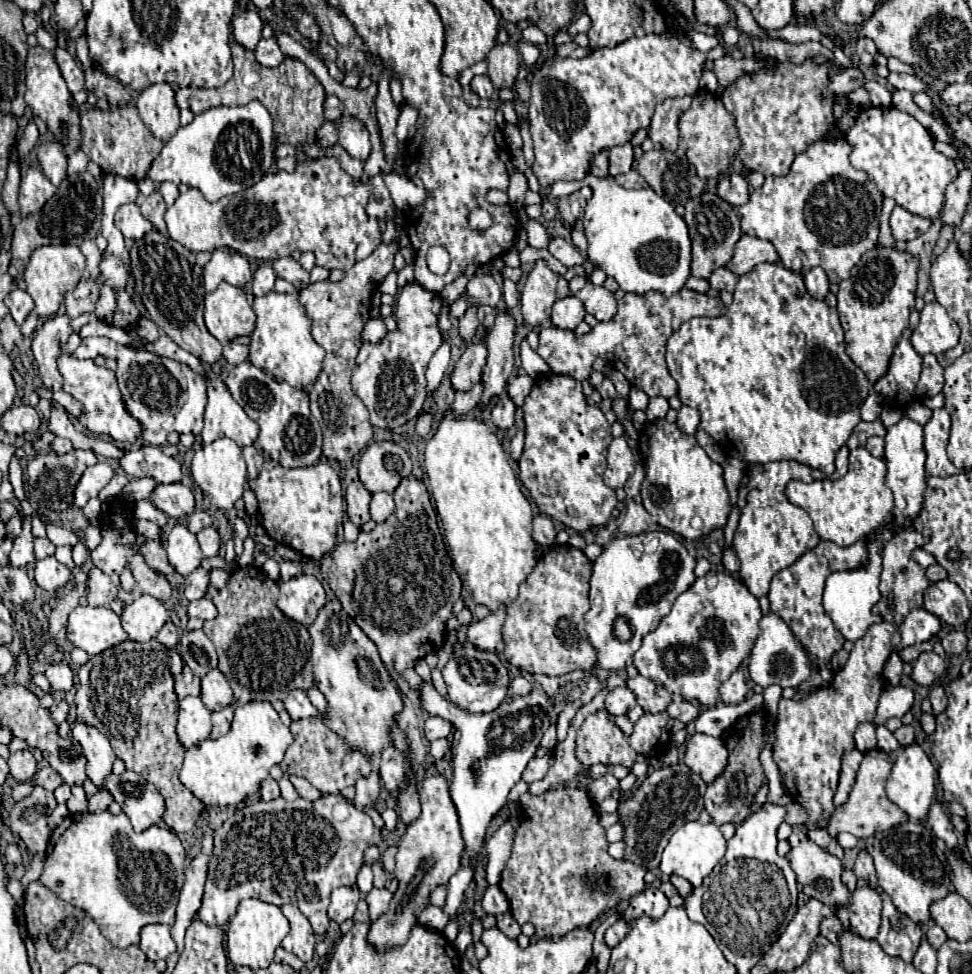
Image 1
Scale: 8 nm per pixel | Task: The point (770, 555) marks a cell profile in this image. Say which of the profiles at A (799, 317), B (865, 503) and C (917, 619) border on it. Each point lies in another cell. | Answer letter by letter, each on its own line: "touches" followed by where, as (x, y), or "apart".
A: touches (794, 460)
B: touches (800, 506)
C: apart

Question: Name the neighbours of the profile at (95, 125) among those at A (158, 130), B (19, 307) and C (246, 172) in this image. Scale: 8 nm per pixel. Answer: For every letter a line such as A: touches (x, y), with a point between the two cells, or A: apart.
A: touches (145, 124)
B: apart
C: touches (153, 160)

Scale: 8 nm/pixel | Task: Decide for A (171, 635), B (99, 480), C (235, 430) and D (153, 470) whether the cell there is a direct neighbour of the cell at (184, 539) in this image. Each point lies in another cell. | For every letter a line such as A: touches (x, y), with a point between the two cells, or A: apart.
A: apart
B: apart
C: apart
D: apart

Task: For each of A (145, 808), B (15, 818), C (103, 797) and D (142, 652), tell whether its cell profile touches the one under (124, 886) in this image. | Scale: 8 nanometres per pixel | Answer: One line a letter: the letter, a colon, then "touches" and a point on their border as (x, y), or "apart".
A: touches (132, 825)
B: touches (47, 842)
C: touches (98, 812)
D: touches (168, 827)

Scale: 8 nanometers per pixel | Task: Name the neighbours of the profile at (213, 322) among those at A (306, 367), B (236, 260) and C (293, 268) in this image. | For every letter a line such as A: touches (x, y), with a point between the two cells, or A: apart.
A: touches (255, 317)
B: touches (226, 282)
C: apart

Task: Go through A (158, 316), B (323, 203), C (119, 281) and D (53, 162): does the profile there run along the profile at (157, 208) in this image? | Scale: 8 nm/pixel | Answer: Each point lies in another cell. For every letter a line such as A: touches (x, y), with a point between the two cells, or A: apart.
A: touches (160, 232)
B: touches (165, 220)
C: apart
D: apart

